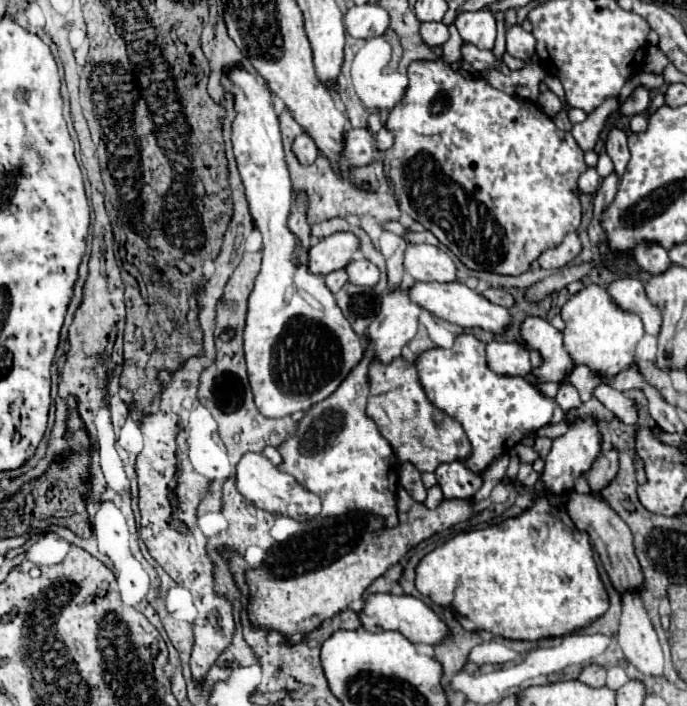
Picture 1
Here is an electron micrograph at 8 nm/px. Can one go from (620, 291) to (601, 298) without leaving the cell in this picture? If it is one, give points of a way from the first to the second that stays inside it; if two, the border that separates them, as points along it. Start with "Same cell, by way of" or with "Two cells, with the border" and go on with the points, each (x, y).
Two cells, with the border (608, 286), (613, 301), (621, 309), (638, 315), (644, 327)

